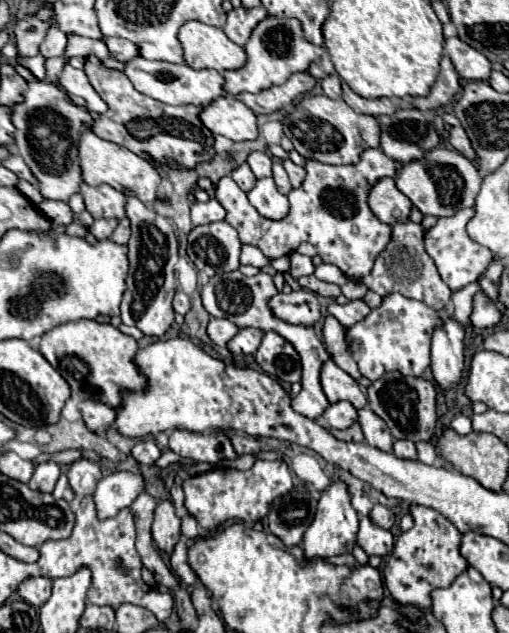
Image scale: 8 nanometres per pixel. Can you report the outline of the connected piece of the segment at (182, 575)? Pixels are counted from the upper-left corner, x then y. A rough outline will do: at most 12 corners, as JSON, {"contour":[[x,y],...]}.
{"contour":[[186,540],[170,556],[170,568],[184,584],[196,584],[196,574],[186,560]]}

